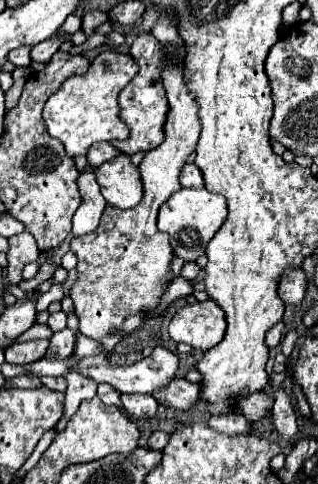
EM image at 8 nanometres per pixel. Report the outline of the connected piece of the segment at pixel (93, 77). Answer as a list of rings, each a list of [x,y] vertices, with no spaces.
[[[103,51],[91,61],[85,75],[69,77],[67,83],[63,83],[59,91],[47,99],[43,109],[43,121],[49,135],[65,145],[67,155],[87,155],[93,143],[129,137],[125,123],[119,119],[117,95],[135,77],[135,73],[137,65],[131,55],[119,51]]]

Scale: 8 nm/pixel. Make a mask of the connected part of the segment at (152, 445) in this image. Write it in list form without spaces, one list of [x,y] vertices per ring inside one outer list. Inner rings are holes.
[[[153,431],[151,437],[149,437],[147,447],[149,449],[155,449],[155,451],[161,451],[167,441],[169,441],[169,433],[165,433],[165,431]]]

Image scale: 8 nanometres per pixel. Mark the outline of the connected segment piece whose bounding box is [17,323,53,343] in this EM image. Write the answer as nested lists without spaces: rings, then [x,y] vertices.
[[[35,323],[29,331],[25,331],[19,339],[17,339],[17,343],[21,343],[21,341],[29,341],[29,339],[49,339],[53,333],[51,333],[51,329],[47,327],[47,325],[39,325],[39,323]]]

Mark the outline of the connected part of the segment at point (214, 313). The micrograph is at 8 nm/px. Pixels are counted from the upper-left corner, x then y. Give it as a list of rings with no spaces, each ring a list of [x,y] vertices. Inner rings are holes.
[[[207,299],[179,309],[169,323],[169,337],[175,343],[187,343],[193,349],[209,351],[223,339],[225,327],[223,309]]]

